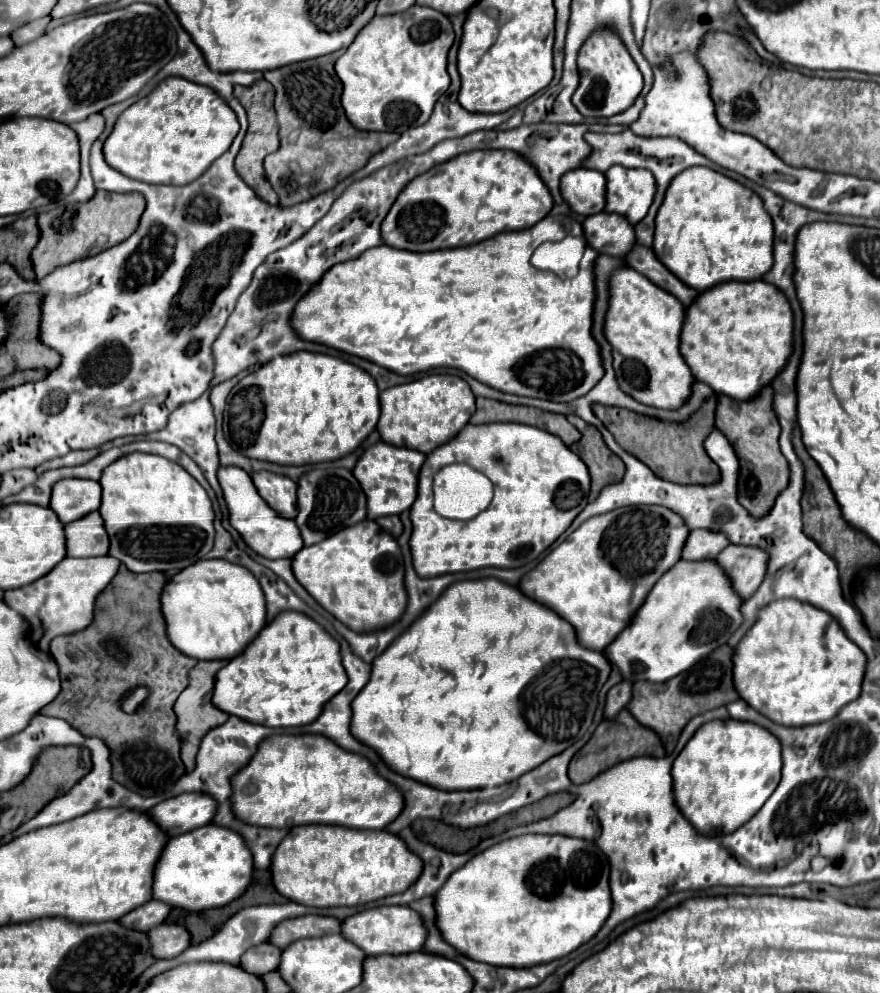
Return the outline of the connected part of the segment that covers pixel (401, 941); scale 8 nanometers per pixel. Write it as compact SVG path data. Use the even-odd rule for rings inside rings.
M372 907L346 917L342 921L342 937L368 955L402 955L422 949L424 925L420 925L420 915L408 907Z

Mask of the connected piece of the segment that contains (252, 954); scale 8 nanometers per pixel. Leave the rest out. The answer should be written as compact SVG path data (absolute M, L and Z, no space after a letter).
M260 943L242 955L240 967L252 975L264 975L264 973L276 969L278 957L280 957L278 947L274 947L270 943Z

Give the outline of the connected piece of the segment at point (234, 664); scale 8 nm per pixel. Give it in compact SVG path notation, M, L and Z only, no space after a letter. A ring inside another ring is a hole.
M284 611L266 623L242 653L220 669L216 675L212 703L224 713L236 715L250 723L260 723L266 727L300 727L312 723L322 713L326 701L344 689L346 681L348 677L342 667L338 643L308 615Z

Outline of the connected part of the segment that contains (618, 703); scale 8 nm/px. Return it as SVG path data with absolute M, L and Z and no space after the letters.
M622 681L614 685L606 695L606 707L604 707L604 719L614 719L616 713L620 713L628 701L630 701L630 681Z

